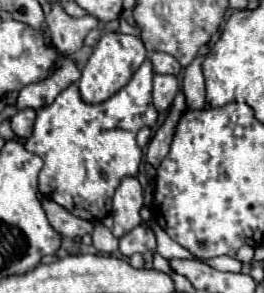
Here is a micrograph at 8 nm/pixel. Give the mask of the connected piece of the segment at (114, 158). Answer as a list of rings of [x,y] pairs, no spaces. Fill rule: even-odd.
[[[145,59],[131,81],[103,103],[85,103],[73,83],[53,101],[53,105],[37,111],[35,129],[25,143],[25,149],[43,159],[39,191],[45,197],[87,221],[97,221],[111,213],[111,199],[121,177],[139,173],[143,151],[135,141],[137,131],[157,123],[157,111],[151,99],[153,75],[151,61]]]

